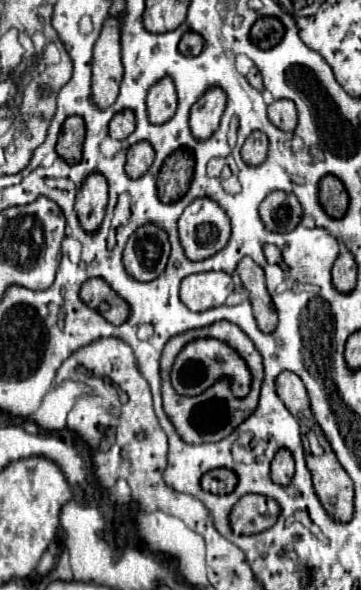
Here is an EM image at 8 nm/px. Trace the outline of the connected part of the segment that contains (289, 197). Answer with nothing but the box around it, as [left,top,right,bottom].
[259,191,303,233]

